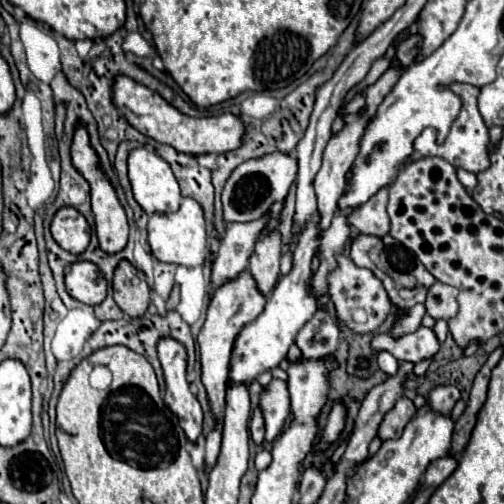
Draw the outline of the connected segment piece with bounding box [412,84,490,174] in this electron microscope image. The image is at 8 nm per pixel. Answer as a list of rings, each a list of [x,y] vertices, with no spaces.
[[[452,84],[452,90],[456,94],[462,96],[464,104],[462,104],[462,110],[458,114],[458,118],[454,120],[452,128],[450,128],[450,134],[448,138],[444,140],[444,144],[436,144],[436,130],[428,128],[424,130],[416,142],[414,142],[414,154],[412,154],[412,160],[418,160],[418,158],[424,158],[424,156],[440,156],[444,158],[446,162],[450,162],[452,166],[458,166],[458,168],[464,168],[468,172],[482,172],[490,166],[490,158],[488,158],[488,152],[486,152],[486,144],[490,142],[488,138],[488,128],[478,112],[478,106],[476,106],[476,98],[478,98],[478,88],[474,86],[466,86],[466,84]]]

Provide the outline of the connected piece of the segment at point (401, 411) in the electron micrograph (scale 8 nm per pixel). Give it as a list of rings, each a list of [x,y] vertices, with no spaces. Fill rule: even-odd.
[[[400,398],[400,400],[396,402],[396,406],[384,416],[384,422],[380,424],[380,430],[378,430],[378,438],[380,438],[382,442],[400,438],[404,426],[410,422],[410,418],[412,418],[414,414],[416,414],[416,408],[414,408],[412,400]]]

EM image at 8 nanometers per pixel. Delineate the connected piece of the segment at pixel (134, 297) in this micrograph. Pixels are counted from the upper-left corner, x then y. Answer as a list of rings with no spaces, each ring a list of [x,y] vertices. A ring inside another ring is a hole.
[[[120,260],[114,274],[114,300],[128,316],[144,316],[150,304],[150,290],[146,276],[140,276],[140,270],[134,268],[128,260]]]

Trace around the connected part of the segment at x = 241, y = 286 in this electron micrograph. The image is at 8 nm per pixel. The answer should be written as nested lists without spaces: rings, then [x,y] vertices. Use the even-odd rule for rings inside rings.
[[[250,270],[240,272],[236,278],[228,280],[226,284],[218,286],[212,294],[210,306],[208,306],[208,316],[206,322],[198,334],[198,346],[200,346],[200,362],[202,362],[202,382],[208,392],[208,400],[212,406],[212,414],[218,420],[218,426],[206,436],[206,458],[204,466],[212,468],[216,464],[218,452],[220,452],[220,436],[222,436],[222,414],[224,414],[224,404],[226,404],[226,382],[228,382],[228,362],[230,362],[230,352],[234,346],[234,340],[238,338],[240,330],[254,322],[266,306],[266,298],[260,294],[256,280],[252,278]]]

